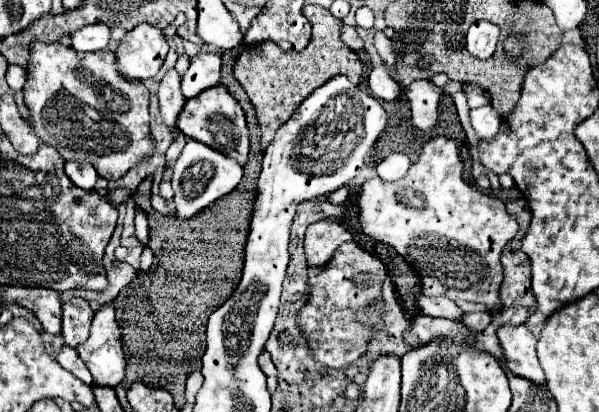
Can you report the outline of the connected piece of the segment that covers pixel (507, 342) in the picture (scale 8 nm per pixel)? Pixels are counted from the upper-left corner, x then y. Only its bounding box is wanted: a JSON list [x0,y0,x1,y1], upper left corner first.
[496,326,546,386]

